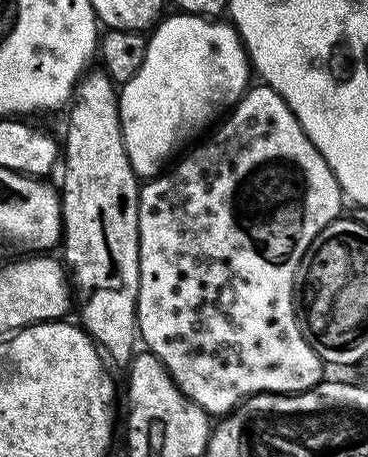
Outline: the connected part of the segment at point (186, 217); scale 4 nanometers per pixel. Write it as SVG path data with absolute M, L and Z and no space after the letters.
M253 85L246 90L240 101L234 103L224 116L225 124L206 143L198 142L190 155L182 154L168 170L148 180L139 191L141 274L137 294L139 339L150 353L159 357L159 361L163 361L163 365L171 373L181 392L191 401L195 401L195 405L202 407L211 417L227 415L250 395L293 395L297 391L306 391L317 386L323 379L321 375L323 360L317 356L315 349L306 341L301 331L295 302L295 276L297 266L300 265L301 259L315 241L317 234L342 214L343 192L341 186L337 184L335 173L327 165L319 149L315 149L315 145L307 137L285 98L274 87L260 86Z

